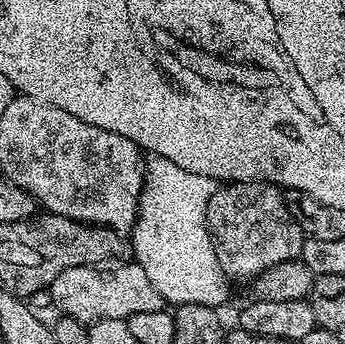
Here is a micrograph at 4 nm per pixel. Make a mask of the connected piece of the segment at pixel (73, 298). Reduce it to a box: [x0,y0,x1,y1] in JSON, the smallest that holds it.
[48,259,167,323]

